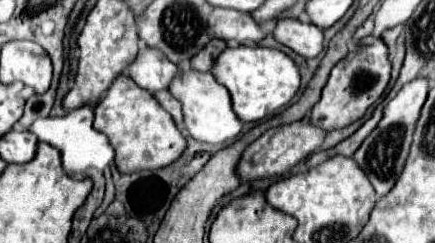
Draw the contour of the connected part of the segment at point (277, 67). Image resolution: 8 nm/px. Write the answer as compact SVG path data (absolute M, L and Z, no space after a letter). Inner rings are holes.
M261 45L227 47L219 55L219 61L215 61L215 69L211 73L221 85L229 89L235 113L245 123L257 123L269 115L275 115L279 109L291 103L291 99L301 87L301 75L295 61L279 49L267 49Z

